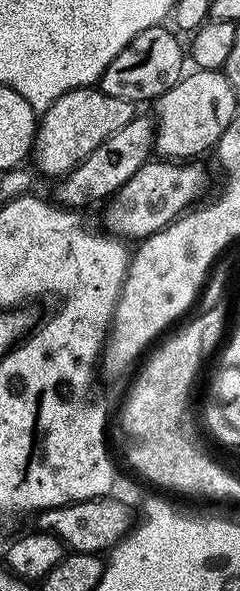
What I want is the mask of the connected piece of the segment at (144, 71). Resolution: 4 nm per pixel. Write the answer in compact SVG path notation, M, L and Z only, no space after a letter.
M158 24L130 39L130 43L126 43L126 47L122 47L118 55L114 55L110 67L106 67L106 71L100 76L98 88L106 95L114 95L114 99L152 103L180 82L186 73L186 49L185 46L184 49L180 46L180 37L171 28L164 28L163 24Z

